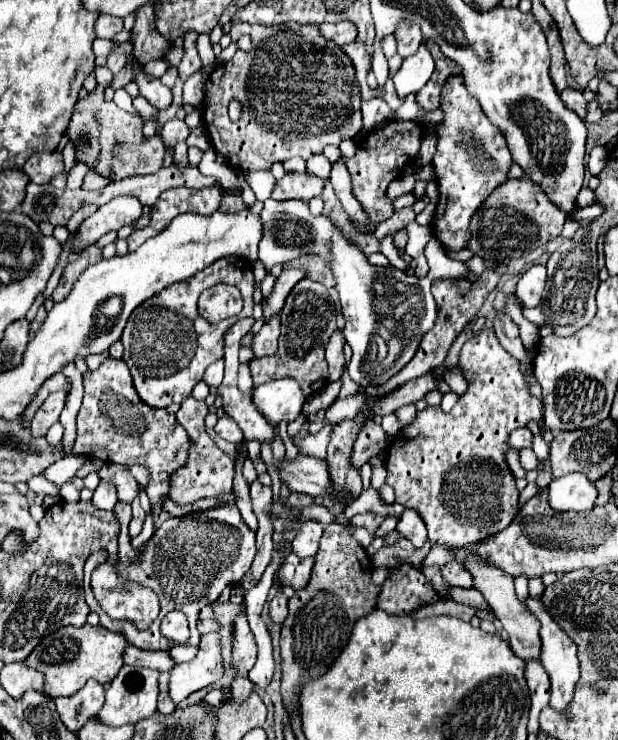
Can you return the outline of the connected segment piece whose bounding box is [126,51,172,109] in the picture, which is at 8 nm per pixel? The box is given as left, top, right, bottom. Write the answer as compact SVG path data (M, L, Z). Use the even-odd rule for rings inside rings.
M134 51L126 59L126 69L130 69L134 73L134 81L140 87L140 95L144 95L150 101L150 105L154 105L156 109L164 109L164 107L170 105L170 101L172 101L170 87L162 85L160 79L152 77L152 75L146 75L144 67L136 61Z

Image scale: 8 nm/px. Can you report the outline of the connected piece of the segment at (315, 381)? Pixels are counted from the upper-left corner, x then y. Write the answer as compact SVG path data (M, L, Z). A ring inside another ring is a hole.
M306 277L298 281L294 289L290 291L290 295L286 297L280 317L282 317L282 335L280 335L278 351L272 357L250 361L250 373L254 379L254 387L268 383L272 379L290 377L298 381L304 395L310 397L316 391L320 391L328 379L324 347L330 341L330 335L336 331L336 305L332 297L328 295L328 289L322 283L316 283Z

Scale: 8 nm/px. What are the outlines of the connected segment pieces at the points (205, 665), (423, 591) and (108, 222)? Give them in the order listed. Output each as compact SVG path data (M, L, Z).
M202 635L200 651L190 663L180 663L170 671L170 697L180 703L190 693L204 689L224 677L224 661L220 649L220 635Z
M410 563L388 569L388 579L382 583L378 595L378 609L390 615L406 615L422 603L434 601L438 595L426 581L424 573Z
M120 195L112 199L110 203L102 205L92 217L82 221L72 251L96 243L96 239L100 239L104 233L112 229L118 231L124 225L132 225L140 215L142 215L142 205L138 203L138 199L134 199L134 195Z

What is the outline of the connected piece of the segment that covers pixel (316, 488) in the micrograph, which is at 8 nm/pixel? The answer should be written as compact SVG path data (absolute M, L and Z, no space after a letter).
M298 455L292 463L280 465L280 477L290 491L308 493L312 497L330 491L330 475L326 475L326 459Z

